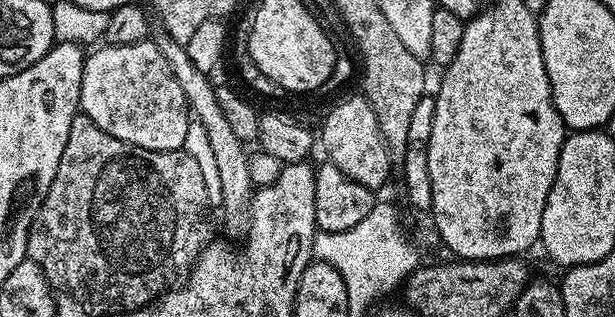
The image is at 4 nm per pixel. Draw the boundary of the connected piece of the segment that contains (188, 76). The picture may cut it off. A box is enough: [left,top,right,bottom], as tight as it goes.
[150,28,256,238]

